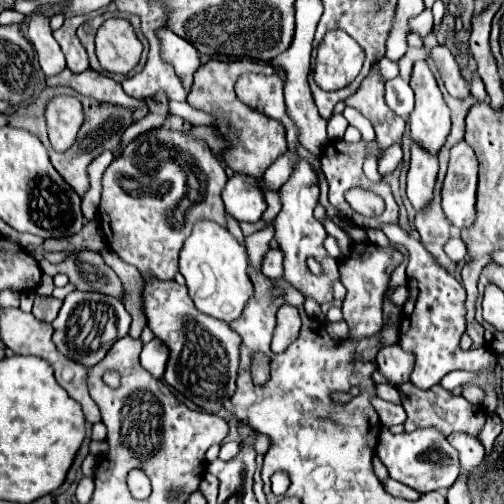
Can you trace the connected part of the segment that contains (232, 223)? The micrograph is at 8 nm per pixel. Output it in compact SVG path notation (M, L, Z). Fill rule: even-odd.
M226 213L227 229L228 231L239 240L241 246L245 246L245 236L242 233L239 222L235 220L231 215Z

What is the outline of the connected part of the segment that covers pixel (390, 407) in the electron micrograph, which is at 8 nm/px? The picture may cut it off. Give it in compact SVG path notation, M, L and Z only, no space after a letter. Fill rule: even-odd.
M373 398L373 408L377 410L381 422L383 422L387 428L405 422L405 410L403 410L401 404L391 404L391 402L385 402L385 400L381 400L381 398Z

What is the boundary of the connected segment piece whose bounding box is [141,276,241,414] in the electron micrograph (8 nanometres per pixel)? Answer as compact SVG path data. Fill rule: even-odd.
M141 276L141 280L141 302L147 326L153 330L155 338L163 340L169 348L163 380L199 408L213 414L219 412L235 392L241 338L229 328L229 324L201 314L193 306L187 286L179 286L175 280L153 280L153 276Z

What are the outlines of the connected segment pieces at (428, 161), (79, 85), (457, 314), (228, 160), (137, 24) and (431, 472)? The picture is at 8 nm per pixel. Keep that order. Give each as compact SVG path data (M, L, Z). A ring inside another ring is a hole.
M411 144L411 162L407 172L407 198L421 210L433 196L433 186L437 178L437 156L429 156L429 152L421 152L417 144Z
M65 68L61 74L47 78L47 86L69 86L87 98L95 98L95 100L101 100L107 104L117 104L117 106L131 108L131 110L137 110L139 106L145 104L143 100L127 96L119 82L115 82L107 76L101 76L99 72L95 72L91 68L81 74L73 74L71 70Z
M383 224L381 230L391 242L403 244L409 254L409 300L403 304L401 310L399 342L405 350L413 350L415 354L411 382L421 390L429 390L431 386L439 384L445 374L453 370L477 372L495 364L497 356L485 348L479 348L477 352L463 352L459 348L459 340L465 332L465 288L445 268L437 264L437 260L431 256L431 252L427 252L427 248L419 240L411 238L403 228L399 228L397 224Z
M209 60L195 72L195 80L193 80L187 102L193 108L203 110L203 112L207 112L207 114L211 114L215 118L215 124L213 124L215 132L225 142L229 142L229 146L223 148L223 152L221 152L221 160L233 172L241 172L241 174L247 174L247 176L251 176L255 180L261 180L265 170L287 150L285 128L283 128L281 122L265 116L263 112L247 106L245 102L241 102L237 98L235 82L245 72L261 72L265 76L273 74L269 64L259 64L255 60L237 60L237 62Z
M136 16L135 22L132 23L132 26L135 29L139 40L143 44L143 51L141 54L139 64L137 64L136 68L133 71L141 71L143 69L143 67L145 66L146 61L147 61L147 56L148 56L148 52L149 52L149 43L141 31L141 21L140 21L140 18L138 16Z
M383 428L377 444L377 456L387 466L389 476L421 494L449 488L459 476L459 452L447 442L445 434L437 428L421 428L405 434L391 434Z

